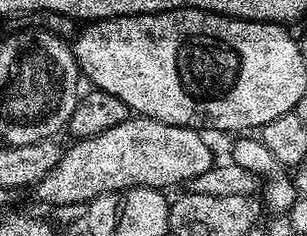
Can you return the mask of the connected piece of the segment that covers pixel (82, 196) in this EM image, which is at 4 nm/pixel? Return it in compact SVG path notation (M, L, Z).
M133 115L126 122L118 122L118 126L113 126L111 130L105 130L94 138L76 140L69 148L65 147L58 166L54 166L54 170L50 170L50 174L46 174L46 178L34 186L34 193L42 203L57 206L68 203L87 204L102 194L121 192L127 188L169 190L175 184L187 185L198 178L198 174L206 174L206 170L210 170L214 163L211 146L200 136L203 135L194 128L183 128Z

